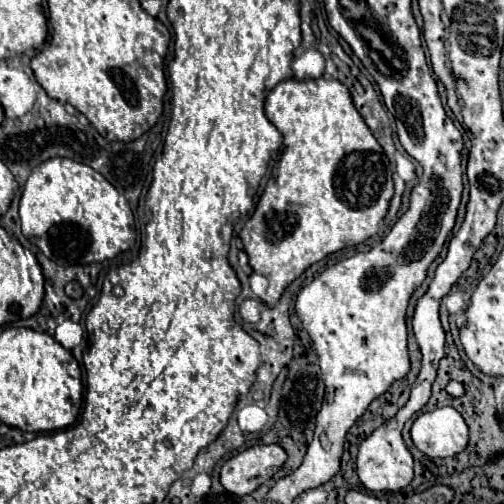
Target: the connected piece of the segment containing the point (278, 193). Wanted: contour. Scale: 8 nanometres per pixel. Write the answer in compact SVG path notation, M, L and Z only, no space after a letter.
M283 80L265 100L265 116L281 132L283 144L277 164L271 170L271 178L255 206L255 214L245 222L239 238L243 240L243 250L253 272L269 280L265 304L273 308L285 288L301 276L305 268L323 260L331 252L357 246L377 234L379 224L387 214L389 200L393 198L393 180L383 148L373 138L371 130L355 110L349 90L339 80Z

